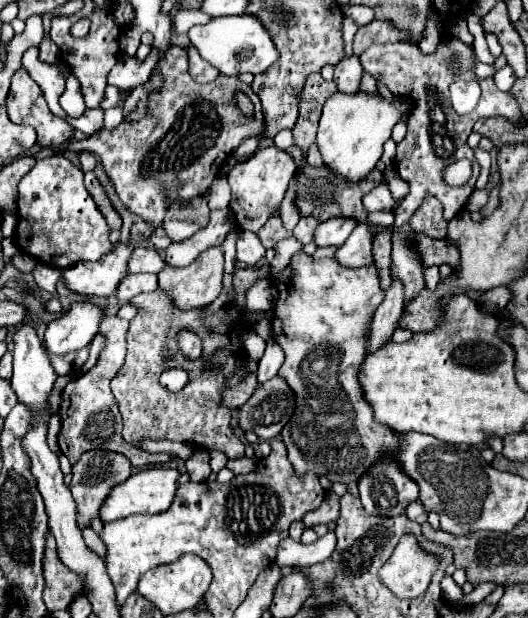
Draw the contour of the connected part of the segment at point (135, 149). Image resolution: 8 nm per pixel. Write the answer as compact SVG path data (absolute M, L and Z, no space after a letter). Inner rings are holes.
M172 45L165 53L164 58L157 64L156 69L162 73L163 86L159 91L149 95L147 116L137 122L121 122L113 132L107 132L107 136L89 136L87 140L73 142L71 150L81 152L83 148L97 154L107 178L111 180L119 200L125 204L125 208L151 224L153 228L161 228L165 212L169 210L169 204L173 202L189 202L195 196L203 196L215 176L219 174L225 160L231 156L231 152L239 146L239 142L247 136L255 136L263 128L263 114L261 104L257 96L253 94L251 86L237 80L237 76L225 76L219 74L219 78L211 84L199 84L189 74L189 56L182 47ZM237 92L245 92L253 106L255 114L245 116L239 112L237 104L233 104L233 96Z

